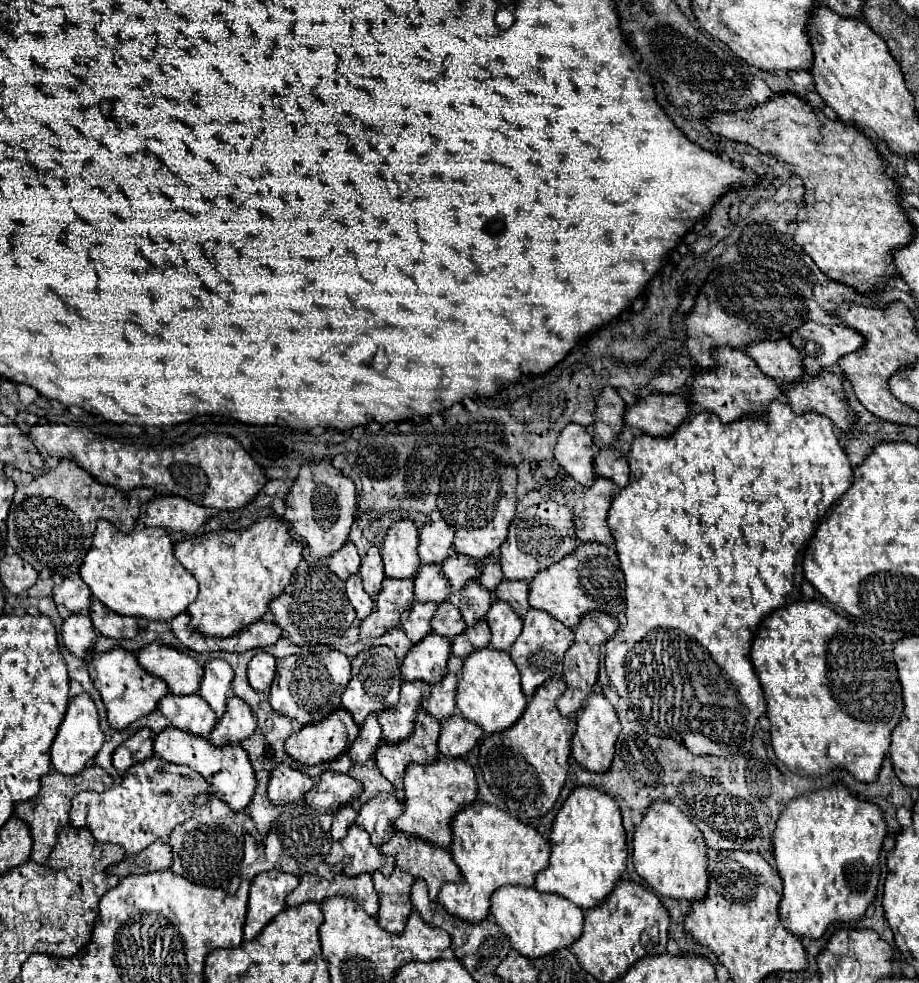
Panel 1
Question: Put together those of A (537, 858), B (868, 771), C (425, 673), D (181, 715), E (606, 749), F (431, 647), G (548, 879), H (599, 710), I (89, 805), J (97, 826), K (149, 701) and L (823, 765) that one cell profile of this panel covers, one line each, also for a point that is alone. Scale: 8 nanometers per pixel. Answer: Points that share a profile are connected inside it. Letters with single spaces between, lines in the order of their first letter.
A
B L
C F
D
E H
G
I J
K

